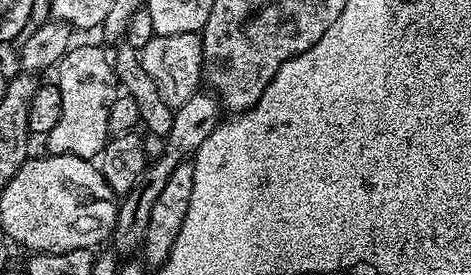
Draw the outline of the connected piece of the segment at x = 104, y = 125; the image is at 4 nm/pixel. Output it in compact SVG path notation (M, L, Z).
M75 43L69 52L56 66L56 83L60 90L60 98L64 101L60 109L60 118L56 126L47 132L44 137L46 143L45 151L56 156L85 156L87 158L98 158L102 155L102 149L106 141L110 139L108 130L108 110L112 110L112 102L120 94L118 75L114 73L113 63L108 59L108 52L97 48L94 44Z

